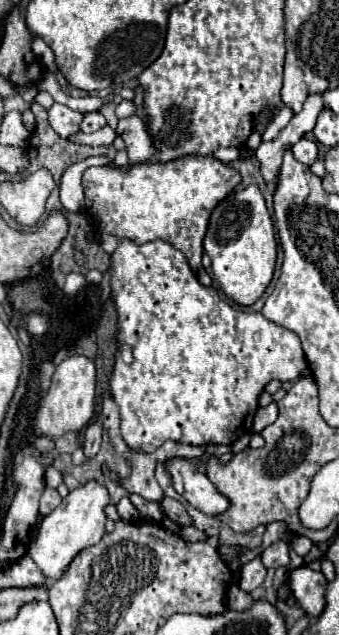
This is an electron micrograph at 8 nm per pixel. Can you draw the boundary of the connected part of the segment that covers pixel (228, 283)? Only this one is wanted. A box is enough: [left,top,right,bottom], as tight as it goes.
[203,184,277,306]

